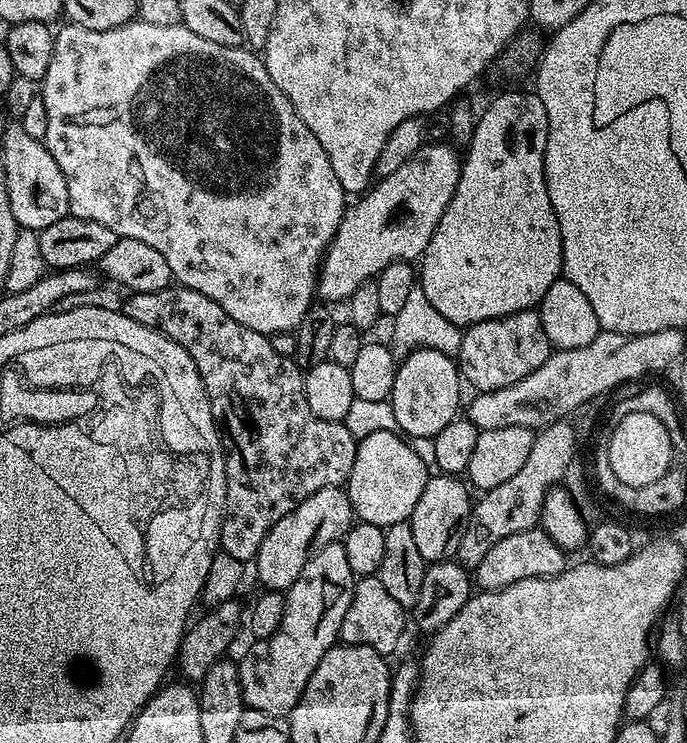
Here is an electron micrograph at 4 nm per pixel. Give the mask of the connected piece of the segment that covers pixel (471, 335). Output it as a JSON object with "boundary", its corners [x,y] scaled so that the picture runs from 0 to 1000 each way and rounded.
{"boundary":[[[785,419],[750,420],[707,433],[683,436],[674,443],[675,454],[667,480],[667,494],[677,518],[693,528],[731,525],[731,520],[748,520],[766,503],[777,503],[789,487],[795,487],[806,470],[789,444]]]}

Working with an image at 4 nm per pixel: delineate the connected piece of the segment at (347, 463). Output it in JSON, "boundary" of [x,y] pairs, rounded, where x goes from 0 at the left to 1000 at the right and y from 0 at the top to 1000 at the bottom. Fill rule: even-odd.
{"boundary":[[[246,385],[229,393],[195,393],[182,397],[182,400],[180,410],[178,410],[180,424],[195,428],[195,433],[201,433],[214,441],[224,441],[229,447],[236,447],[247,454],[253,460],[259,460],[259,466],[265,466],[265,471],[271,471],[271,476],[277,476],[277,482],[294,509],[303,540],[309,548],[309,561],[313,563],[316,572],[323,577],[323,587],[329,594],[329,612],[325,615],[325,619],[328,618],[326,701],[320,705],[317,738],[319,742],[335,746],[335,751],[346,751],[357,756],[371,755],[376,740],[381,735],[381,724],[387,724],[387,719],[393,719],[393,713],[406,700],[416,697],[416,692],[422,692],[434,680],[445,676],[445,670],[451,670],[451,665],[457,665],[470,657],[493,657],[505,647],[511,629],[515,627],[521,587],[505,576],[508,573],[505,569],[493,565],[470,565],[457,559],[451,552],[451,545],[445,542],[443,501],[429,483],[424,478],[412,479],[396,464],[397,459],[376,444],[364,444],[364,439],[352,439],[352,433],[341,433],[341,428],[335,428],[335,423],[329,423],[329,417],[323,417],[323,412],[317,412],[317,406],[306,406],[306,401],[300,401],[300,396],[288,396],[288,390],[277,390],[275,388]]]}

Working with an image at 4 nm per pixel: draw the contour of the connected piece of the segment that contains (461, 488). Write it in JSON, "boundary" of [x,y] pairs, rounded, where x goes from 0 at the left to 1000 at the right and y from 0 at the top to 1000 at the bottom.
{"boundary":[[[645,638],[624,639],[597,699],[608,746],[614,746],[619,756],[655,754],[662,750],[667,729],[672,729],[681,697],[687,692],[690,673],[689,669],[681,669],[681,662],[684,664],[683,653],[674,645]]]}

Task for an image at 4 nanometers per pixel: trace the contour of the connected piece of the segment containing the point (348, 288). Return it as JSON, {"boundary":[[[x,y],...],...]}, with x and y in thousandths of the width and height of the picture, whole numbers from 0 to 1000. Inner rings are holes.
{"boundary":[[[619,191],[619,194],[606,203],[595,215],[585,223],[579,223],[579,229],[574,229],[574,234],[566,237],[552,238],[537,252],[536,257],[523,265],[524,269],[518,276],[502,279],[501,292],[492,304],[492,310],[486,315],[486,320],[477,327],[477,336],[472,342],[472,349],[466,357],[463,367],[463,398],[467,405],[483,406],[477,404],[495,404],[495,406],[505,405],[508,398],[514,398],[521,389],[530,382],[537,381],[543,374],[547,374],[559,359],[568,358],[569,354],[576,351],[604,351],[607,347],[616,345],[620,331],[626,326],[626,320],[632,315],[632,310],[638,304],[638,299],[643,293],[643,288],[649,283],[649,277],[655,272],[655,266],[661,261],[661,256],[667,250],[667,240],[670,238],[670,222],[672,219],[672,210],[668,203],[656,192],[652,191]]]}

